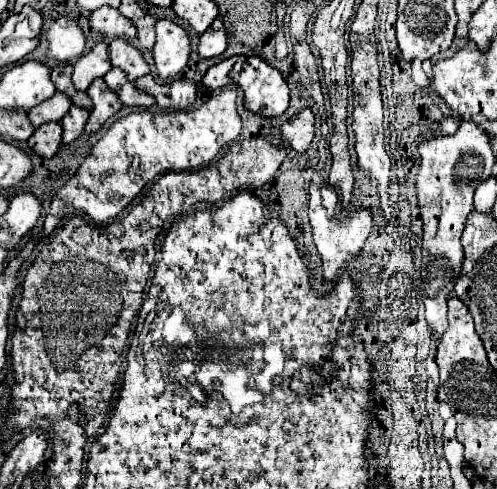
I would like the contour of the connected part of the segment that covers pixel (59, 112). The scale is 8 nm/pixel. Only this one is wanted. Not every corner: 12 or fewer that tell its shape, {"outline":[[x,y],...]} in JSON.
{"outline":[[62,92],[28,112],[34,128],[60,122],[70,106]]}

